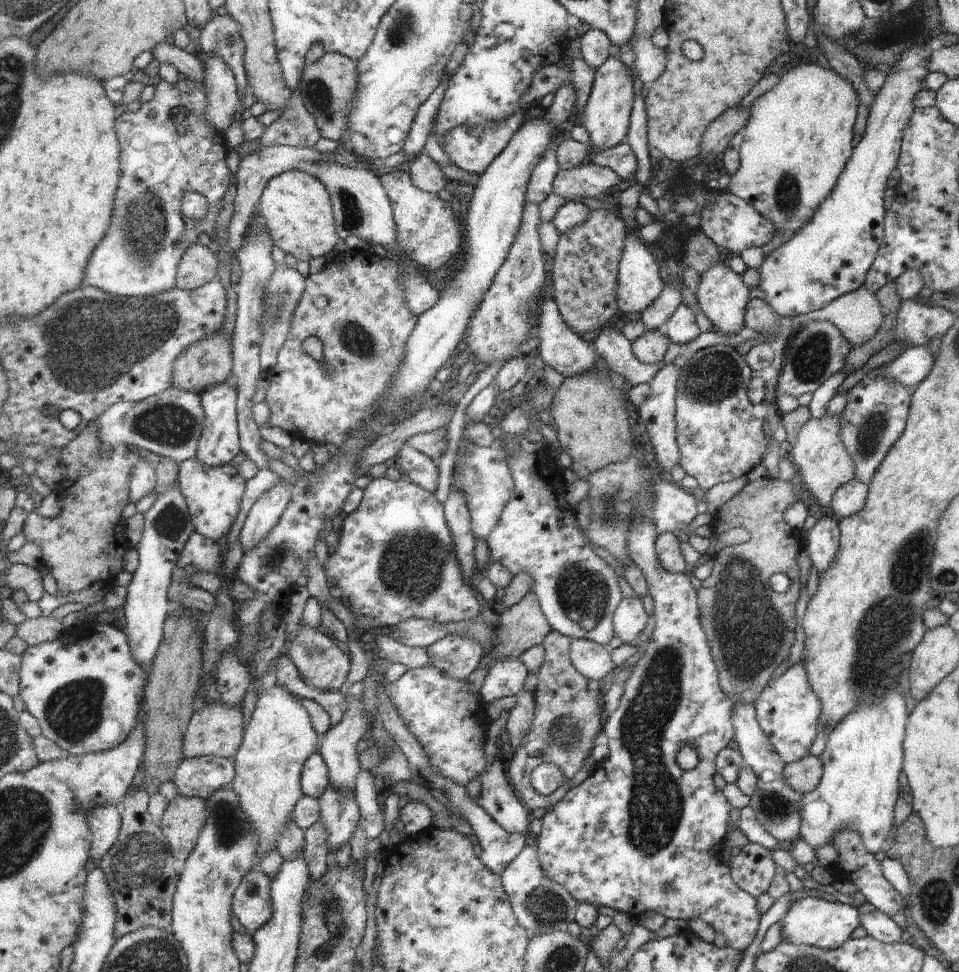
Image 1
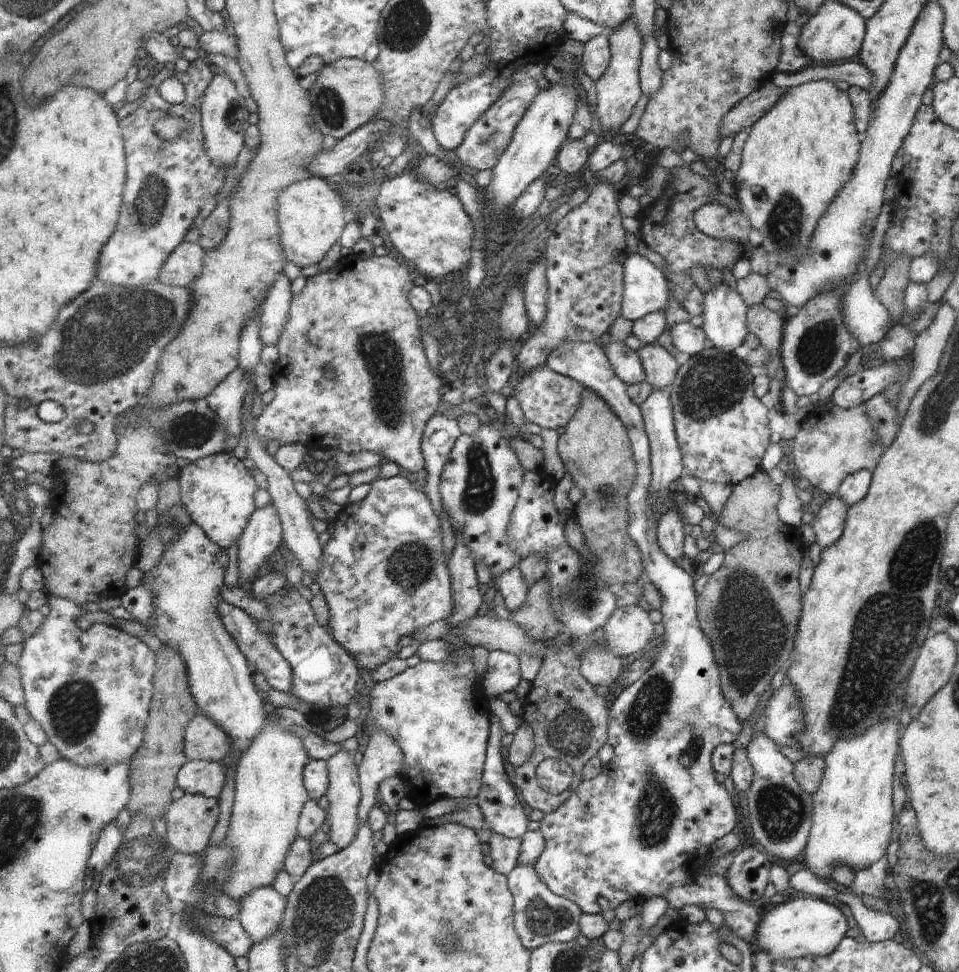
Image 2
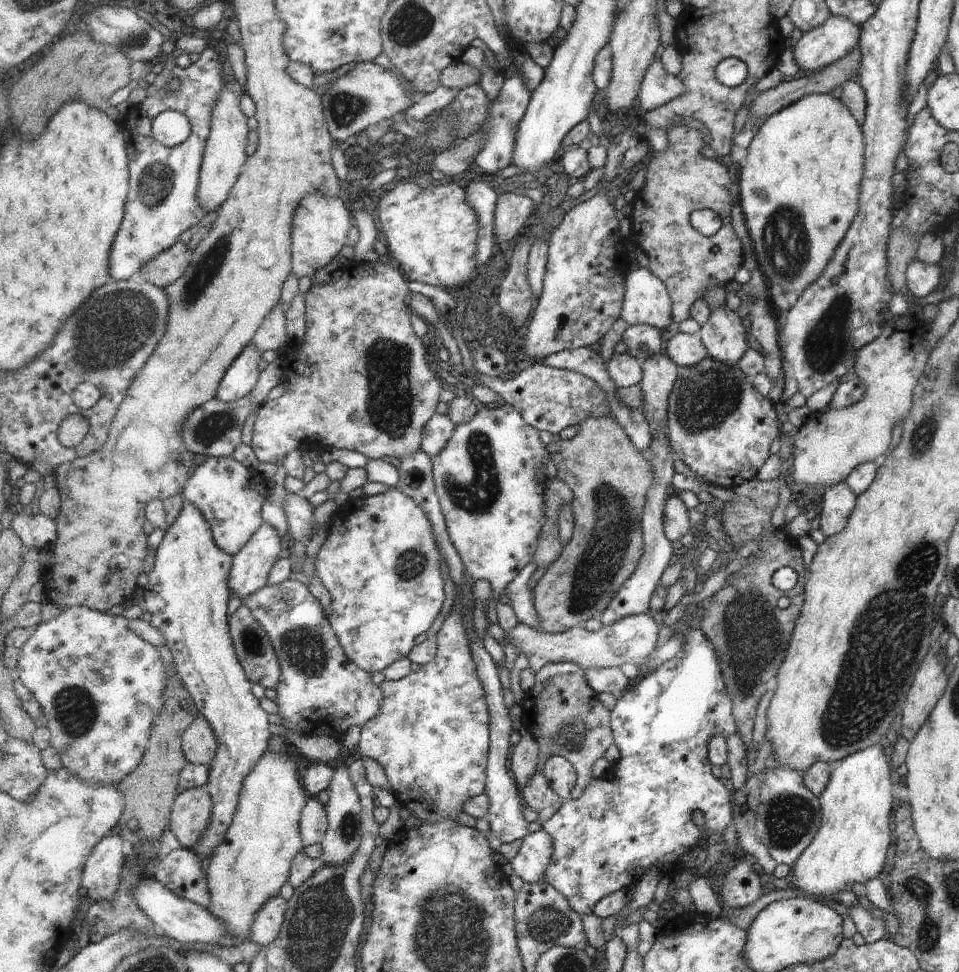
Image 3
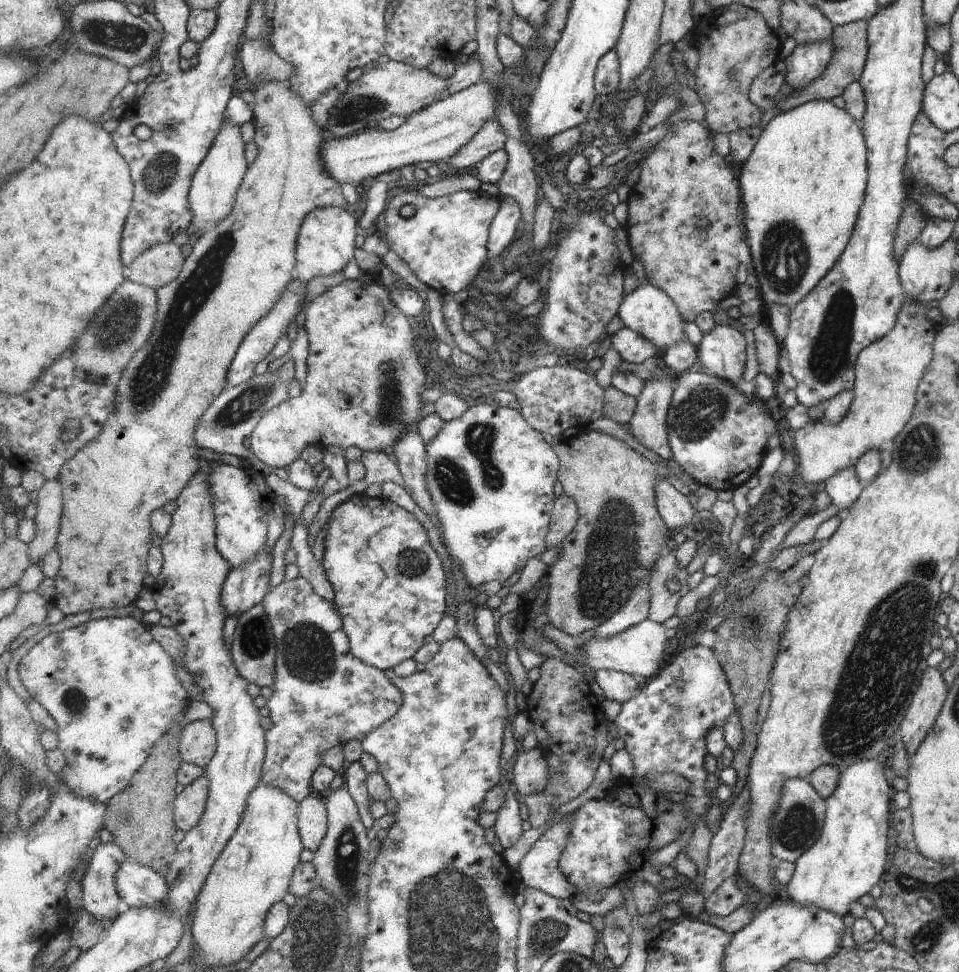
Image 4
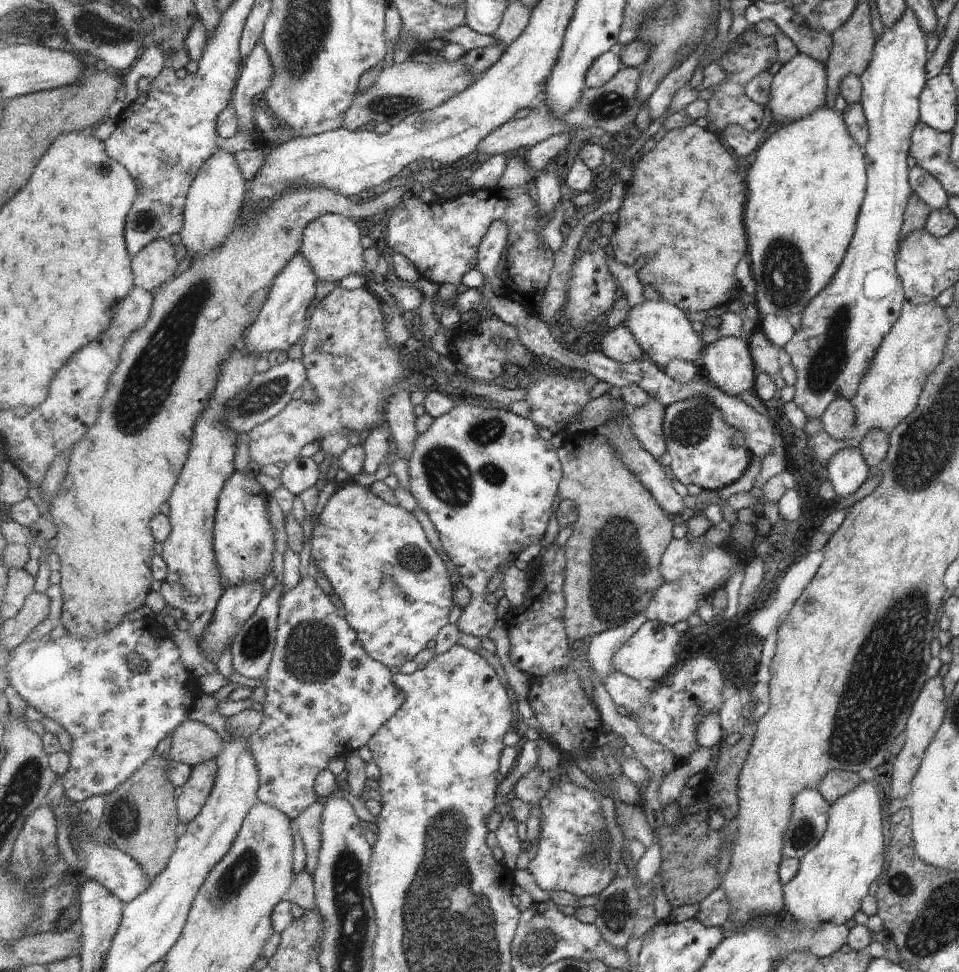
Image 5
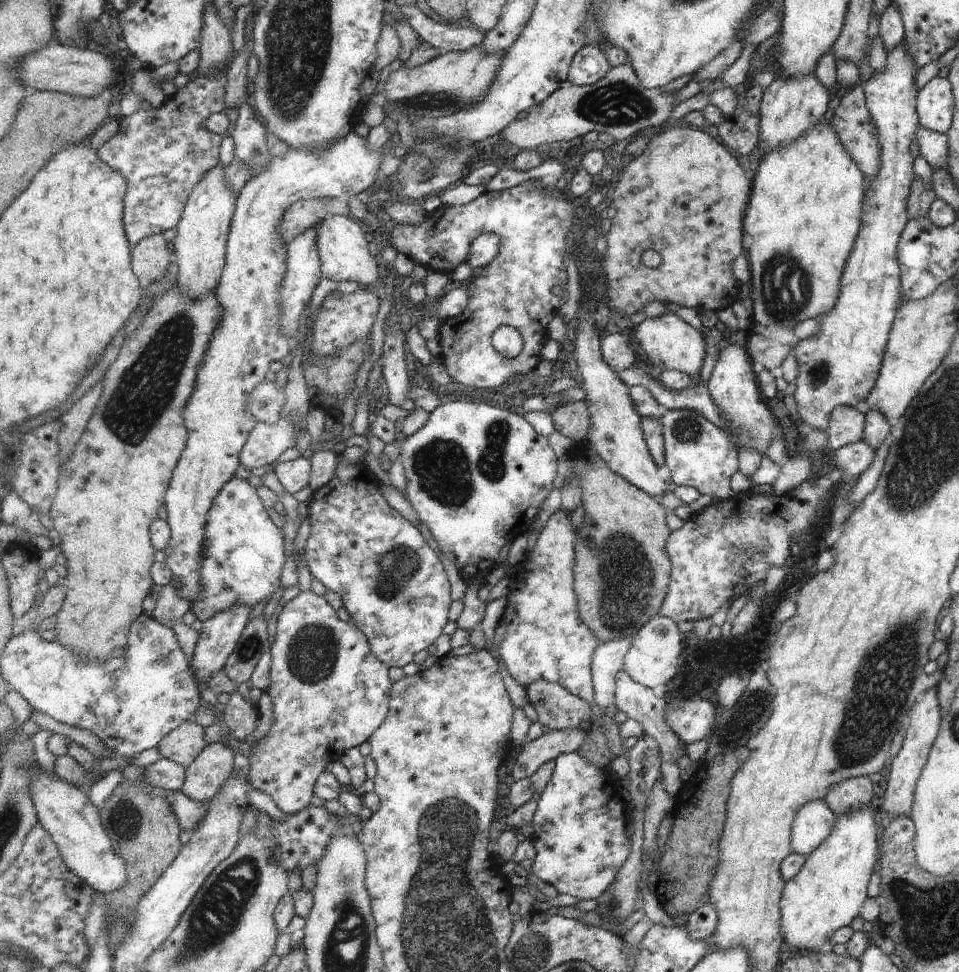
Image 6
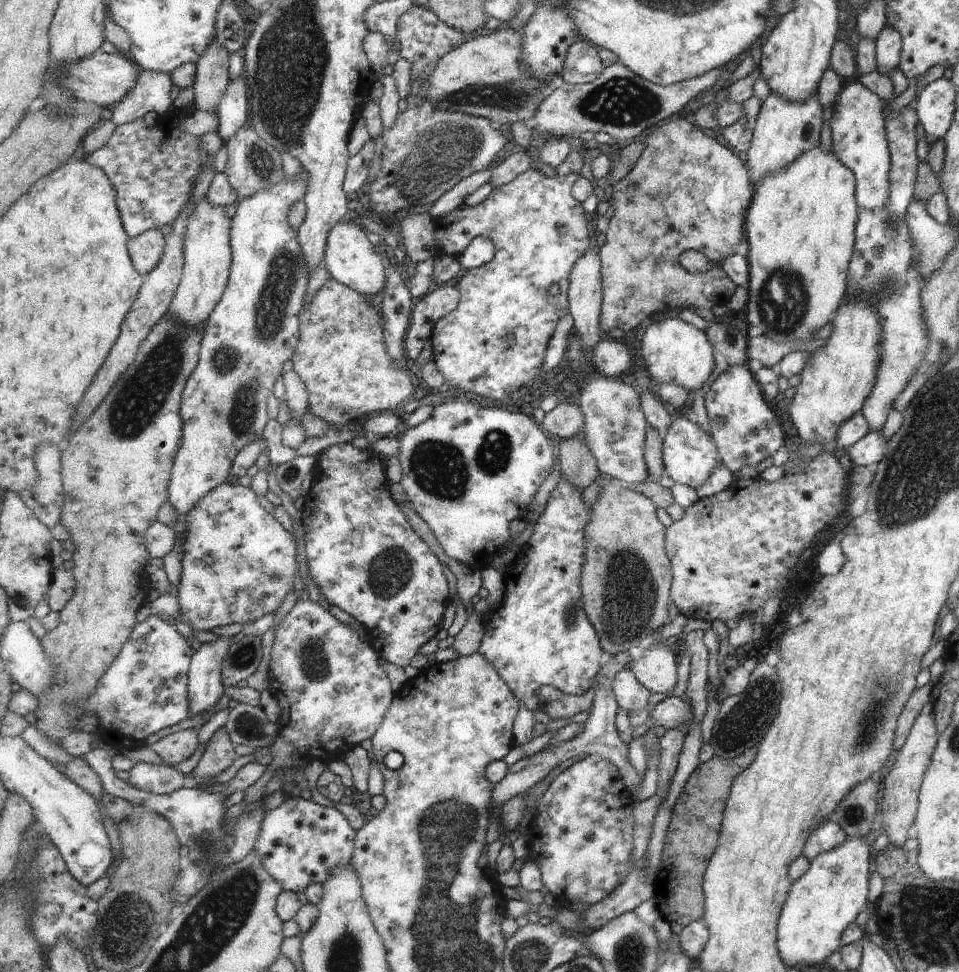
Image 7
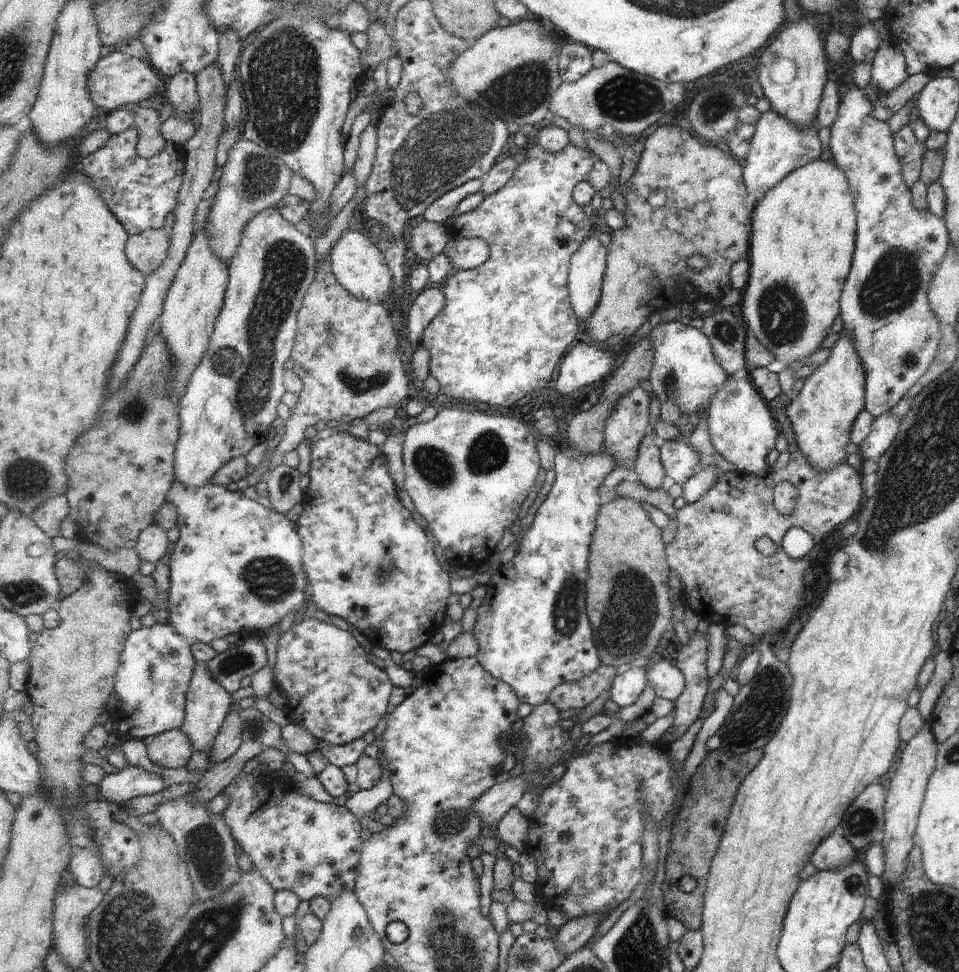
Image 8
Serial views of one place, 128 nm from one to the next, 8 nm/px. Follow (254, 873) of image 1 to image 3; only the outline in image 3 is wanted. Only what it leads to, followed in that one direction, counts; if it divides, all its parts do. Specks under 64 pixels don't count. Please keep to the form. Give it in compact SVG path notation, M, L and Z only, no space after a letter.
M275 896L263 904L258 916L255 916L255 923L251 924L251 938L262 948L277 941L280 936L285 914L288 908L288 900L281 896Z

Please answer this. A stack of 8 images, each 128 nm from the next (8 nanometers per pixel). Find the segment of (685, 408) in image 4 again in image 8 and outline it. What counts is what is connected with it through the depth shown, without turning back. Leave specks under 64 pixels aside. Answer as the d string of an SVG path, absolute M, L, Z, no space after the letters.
M688 429L679 440L659 440L662 464L666 475L682 486L697 474L700 464L698 453L693 450L688 440Z

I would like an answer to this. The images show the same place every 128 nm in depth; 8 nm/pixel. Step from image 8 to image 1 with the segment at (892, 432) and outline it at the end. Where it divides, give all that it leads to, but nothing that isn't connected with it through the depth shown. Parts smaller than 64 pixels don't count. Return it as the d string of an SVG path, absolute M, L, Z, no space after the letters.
M823 513L822 517L805 536L805 542L801 549L809 556L811 566L817 574L827 572L827 568L833 564L835 552L837 552L839 532L837 522Z

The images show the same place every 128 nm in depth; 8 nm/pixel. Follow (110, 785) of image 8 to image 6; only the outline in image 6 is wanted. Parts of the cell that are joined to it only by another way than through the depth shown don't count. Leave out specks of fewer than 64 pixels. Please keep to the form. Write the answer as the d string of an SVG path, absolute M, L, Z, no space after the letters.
M160 758L152 765L143 768L146 782L153 787L160 787L173 792L183 791L187 769L178 762Z

